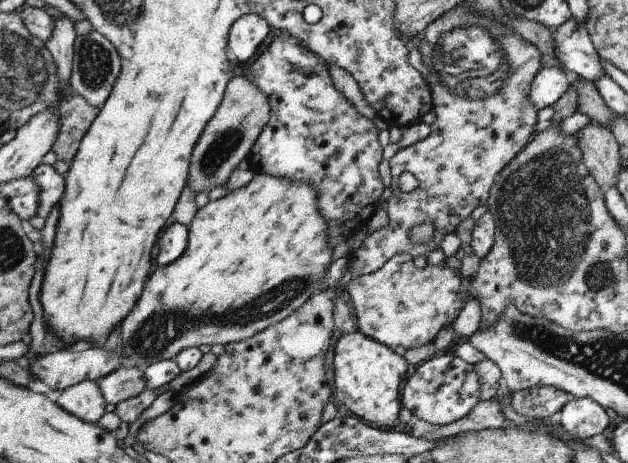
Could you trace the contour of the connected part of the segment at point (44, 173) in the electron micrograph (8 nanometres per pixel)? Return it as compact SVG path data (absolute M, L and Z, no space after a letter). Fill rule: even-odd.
M44 163L34 169L32 177L40 187L37 216L46 220L65 194L65 177L59 175L52 165Z

